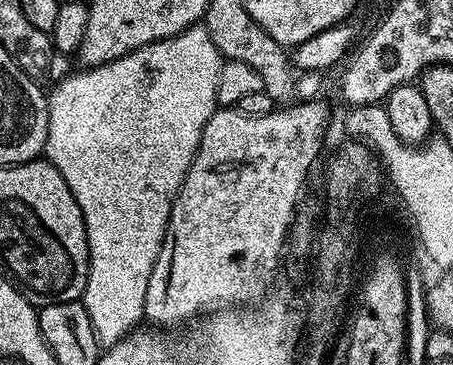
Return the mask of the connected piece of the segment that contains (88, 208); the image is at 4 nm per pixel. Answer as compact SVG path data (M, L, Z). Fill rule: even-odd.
M194 26L171 38L156 40L139 50L131 50L131 54L123 54L123 58L115 58L106 64L81 70L78 76L65 76L54 86L53 92L51 88L48 93L49 121L47 122L44 155L50 164L56 166L59 174L63 174L63 182L67 182L67 186L71 190L75 202L79 202L79 210L83 214L89 243L89 273L87 274L83 303L87 310L87 318L91 318L91 326L95 326L97 343L102 346L119 342L145 320L147 282L151 282L151 270L155 266L155 258L159 258L159 250L165 241L165 231L169 225L169 215L173 209L173 203L187 178L187 170L193 165L193 159L199 150L199 142L203 138L203 130L219 107L217 91L219 90L219 70L222 63L222 54L215 46L215 42L211 42L209 31L203 26Z

